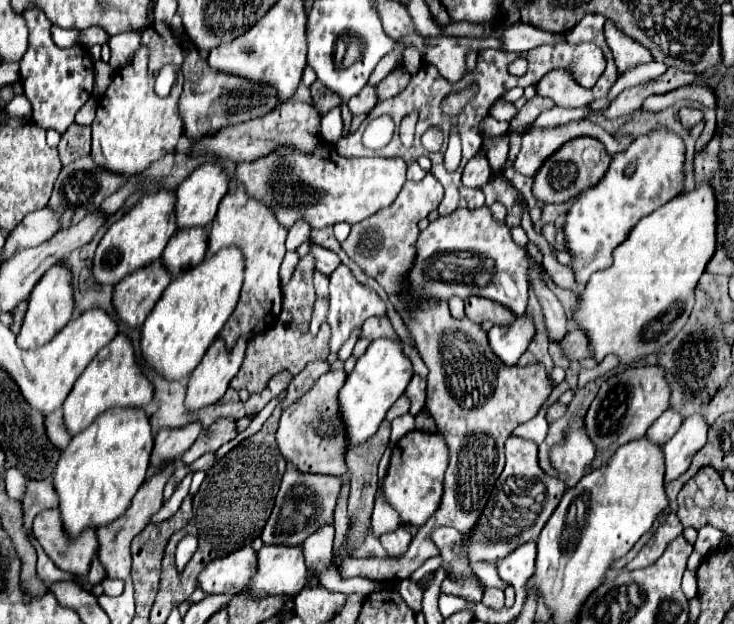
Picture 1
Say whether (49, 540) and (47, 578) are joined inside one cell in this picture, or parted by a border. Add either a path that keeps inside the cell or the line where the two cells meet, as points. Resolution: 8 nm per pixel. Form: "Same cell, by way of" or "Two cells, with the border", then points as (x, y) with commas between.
Two cells, with the border (35, 538), (44, 549), (44, 552), (48, 554), (48, 558), (54, 562), (56, 568), (78, 575)

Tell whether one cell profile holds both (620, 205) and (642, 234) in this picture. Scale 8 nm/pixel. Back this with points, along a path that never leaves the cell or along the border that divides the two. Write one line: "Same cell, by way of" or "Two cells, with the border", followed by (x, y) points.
Two cells, with the border (613, 261), (614, 250), (628, 239), (629, 233), (636, 227), (636, 224), (642, 218), (649, 216), (654, 210), (661, 208), (668, 202)

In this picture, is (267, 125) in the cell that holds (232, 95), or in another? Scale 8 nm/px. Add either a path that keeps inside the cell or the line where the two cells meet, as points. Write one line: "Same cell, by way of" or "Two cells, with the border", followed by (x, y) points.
Two cells, with the border (192, 143), (205, 137), (213, 136), (222, 128), (266, 116), (266, 114), (275, 110), (281, 102)

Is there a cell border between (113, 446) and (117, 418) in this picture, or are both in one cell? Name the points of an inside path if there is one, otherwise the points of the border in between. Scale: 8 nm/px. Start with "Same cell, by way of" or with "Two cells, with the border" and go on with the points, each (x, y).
Same cell, by way of (110, 432)

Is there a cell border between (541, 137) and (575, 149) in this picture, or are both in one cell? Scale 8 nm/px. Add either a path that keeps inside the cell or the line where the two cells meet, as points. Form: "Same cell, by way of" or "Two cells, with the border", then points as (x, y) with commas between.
Two cells, with the border (541, 167), (553, 153), (557, 152), (557, 149), (561, 148), (561, 145), (577, 137), (592, 137), (600, 140), (602, 144)

